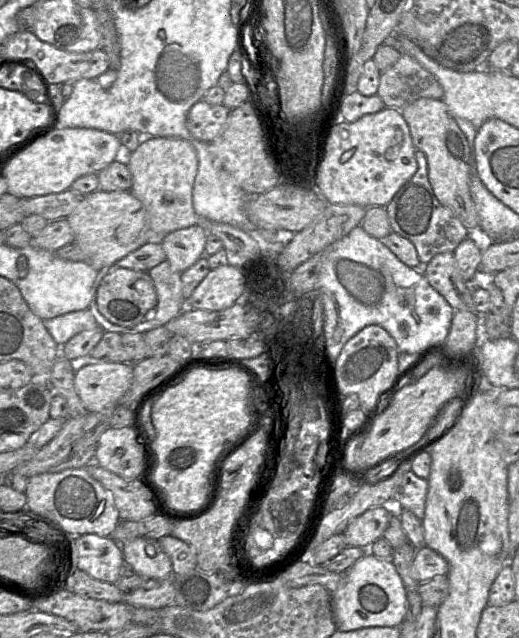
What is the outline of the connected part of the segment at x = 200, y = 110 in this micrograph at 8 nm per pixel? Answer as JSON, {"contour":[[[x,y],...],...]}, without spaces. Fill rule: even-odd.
{"contour":[[[203,100],[196,102],[186,117],[186,126],[191,135],[203,142],[212,142],[226,125],[230,109],[212,105]]]}

